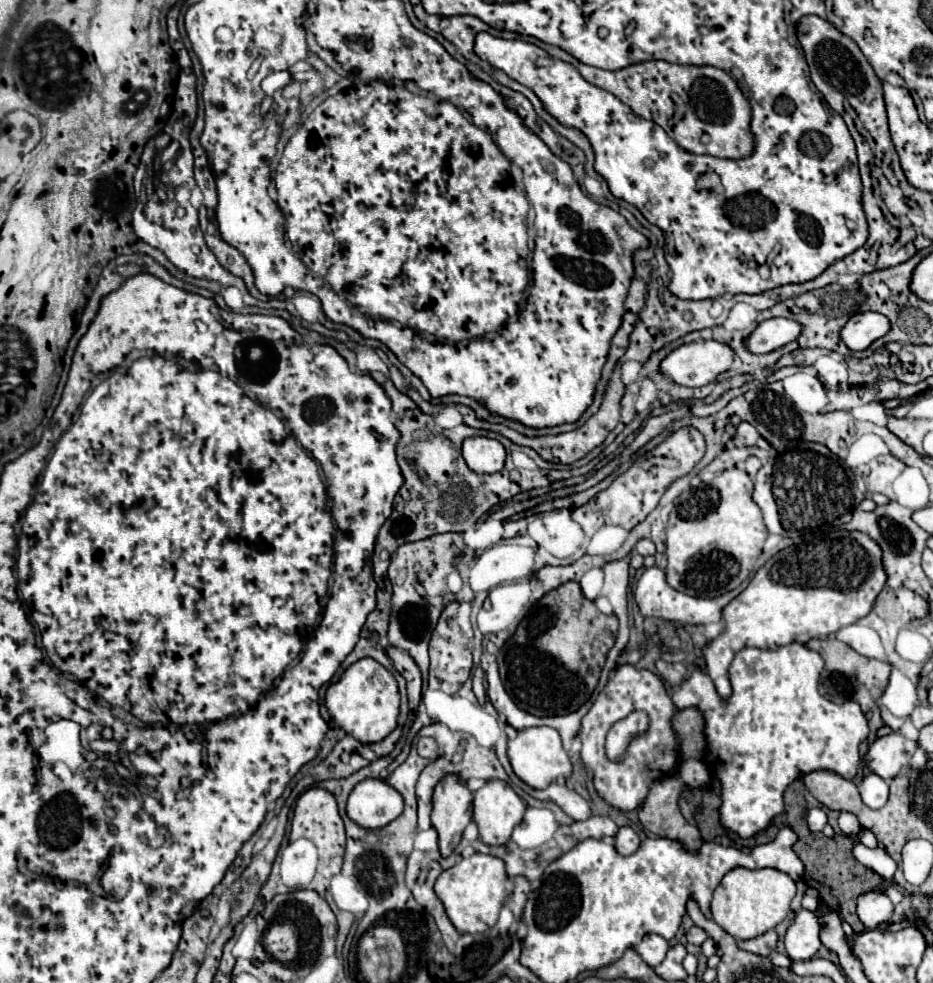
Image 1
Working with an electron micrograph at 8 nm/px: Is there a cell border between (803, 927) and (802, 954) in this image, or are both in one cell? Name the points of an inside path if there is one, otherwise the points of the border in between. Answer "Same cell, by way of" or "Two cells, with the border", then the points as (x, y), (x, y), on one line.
Same cell, by way of (801, 939)

